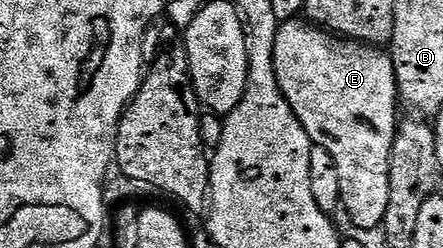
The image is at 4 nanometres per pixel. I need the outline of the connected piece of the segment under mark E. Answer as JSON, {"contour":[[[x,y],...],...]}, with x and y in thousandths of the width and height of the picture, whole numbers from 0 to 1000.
{"contour":[[[668,73],[632,93],[616,185],[616,266],[625,331],[679,508],[698,540],[704,585],[743,605],[761,653],[770,718],[772,851],[783,855],[792,903],[819,935],[837,935],[862,907],[878,831],[878,669],[896,528],[892,431],[905,391],[892,327],[892,270],[880,222],[862,190],[767,153],[691,77]]]}

